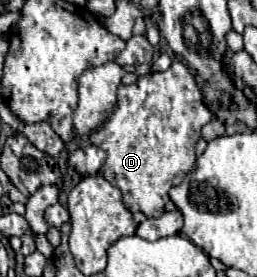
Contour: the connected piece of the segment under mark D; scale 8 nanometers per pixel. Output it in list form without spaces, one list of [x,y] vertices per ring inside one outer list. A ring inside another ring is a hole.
[[[173,61],[163,73],[147,73],[133,85],[121,85],[115,111],[91,133],[89,141],[107,151],[101,175],[121,189],[125,207],[131,213],[143,211],[147,217],[159,217],[169,201],[169,189],[193,171],[199,131],[211,119],[213,115],[203,107],[193,71],[183,61]]]

